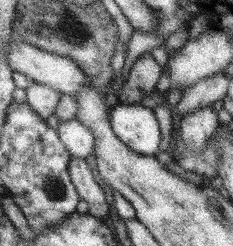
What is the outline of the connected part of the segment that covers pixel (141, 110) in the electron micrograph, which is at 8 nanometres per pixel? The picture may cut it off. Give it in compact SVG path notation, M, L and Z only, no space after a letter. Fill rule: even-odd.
M117 104L108 112L111 129L130 150L154 156L160 142L160 129L152 109L134 104Z

